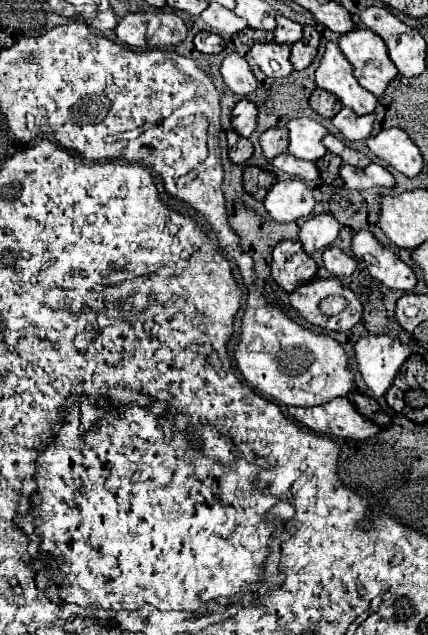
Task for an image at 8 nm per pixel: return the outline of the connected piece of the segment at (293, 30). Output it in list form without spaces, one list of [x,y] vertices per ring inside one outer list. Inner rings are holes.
[[[277,17],[277,27],[275,27],[275,41],[277,43],[285,43],[285,45],[293,45],[301,39],[303,35],[303,27],[287,17]]]

